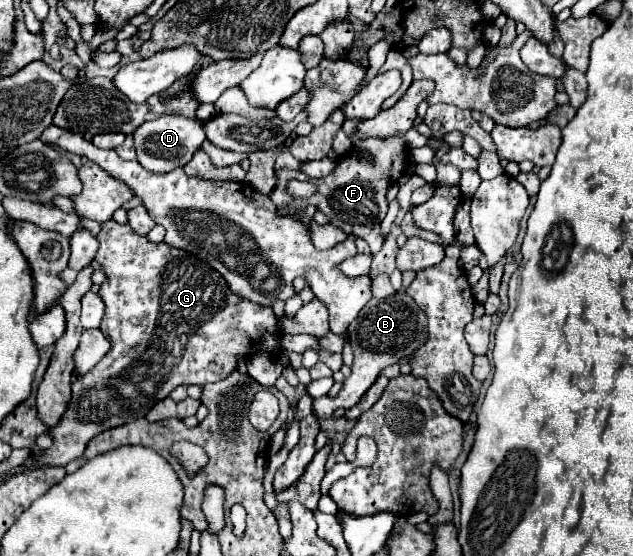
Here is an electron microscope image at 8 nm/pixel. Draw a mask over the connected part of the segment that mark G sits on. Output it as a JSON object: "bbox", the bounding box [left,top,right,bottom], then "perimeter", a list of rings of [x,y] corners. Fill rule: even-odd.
{"bbox":[24,220,284,466],"perimeter":[[[110,220],[110,222],[104,222],[104,224],[102,224],[102,232],[98,234],[98,242],[100,242],[100,248],[98,248],[98,252],[96,252],[96,262],[98,262],[98,264],[102,266],[102,270],[108,274],[108,280],[100,286],[100,294],[102,294],[102,300],[104,300],[104,304],[106,304],[106,314],[104,314],[104,320],[102,320],[100,330],[104,332],[104,336],[110,340],[112,346],[110,346],[110,352],[108,352],[88,374],[84,374],[84,376],[80,378],[80,384],[82,384],[86,390],[74,390],[72,402],[70,402],[66,414],[62,416],[62,422],[58,422],[58,426],[56,426],[54,430],[50,430],[50,434],[52,434],[52,438],[54,438],[54,446],[52,446],[50,450],[38,454],[36,458],[26,460],[24,466],[32,466],[34,462],[38,462],[38,464],[52,464],[52,466],[66,466],[70,460],[74,460],[74,458],[78,458],[78,456],[84,454],[86,444],[88,444],[94,436],[98,436],[98,434],[102,434],[102,432],[106,432],[106,430],[110,430],[110,428],[116,428],[116,426],[134,422],[136,418],[142,418],[156,402],[164,400],[176,386],[180,386],[180,384],[200,384],[200,386],[204,386],[204,384],[208,384],[208,382],[218,382],[218,380],[226,378],[226,374],[230,374],[230,370],[234,370],[234,368],[238,366],[236,362],[238,362],[238,356],[240,356],[240,354],[248,356],[250,352],[266,350],[266,352],[272,352],[274,356],[280,356],[280,354],[284,352],[284,350],[280,348],[280,334],[276,334],[278,328],[276,328],[276,316],[274,316],[272,308],[270,308],[270,310],[262,310],[262,306],[254,306],[254,302],[246,302],[246,300],[242,300],[242,298],[236,298],[236,294],[230,294],[230,290],[228,290],[226,282],[222,280],[222,276],[220,276],[216,270],[212,270],[210,266],[206,266],[206,262],[194,258],[194,254],[186,254],[184,250],[170,248],[170,246],[164,244],[164,242],[154,244],[154,242],[150,242],[146,236],[136,234],[128,224],[118,224],[116,220]]]}

